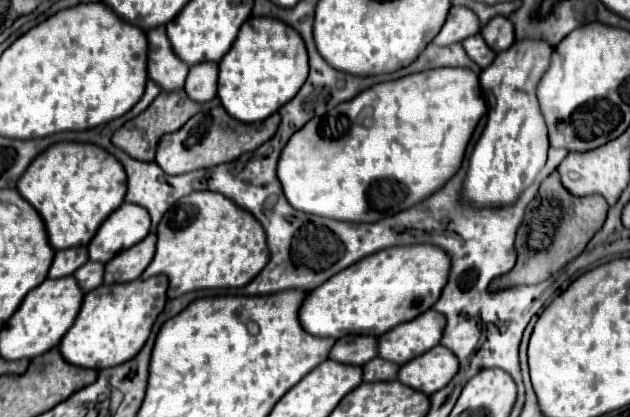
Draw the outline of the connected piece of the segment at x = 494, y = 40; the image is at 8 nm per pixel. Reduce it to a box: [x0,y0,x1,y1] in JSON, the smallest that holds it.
[481,16,515,50]

